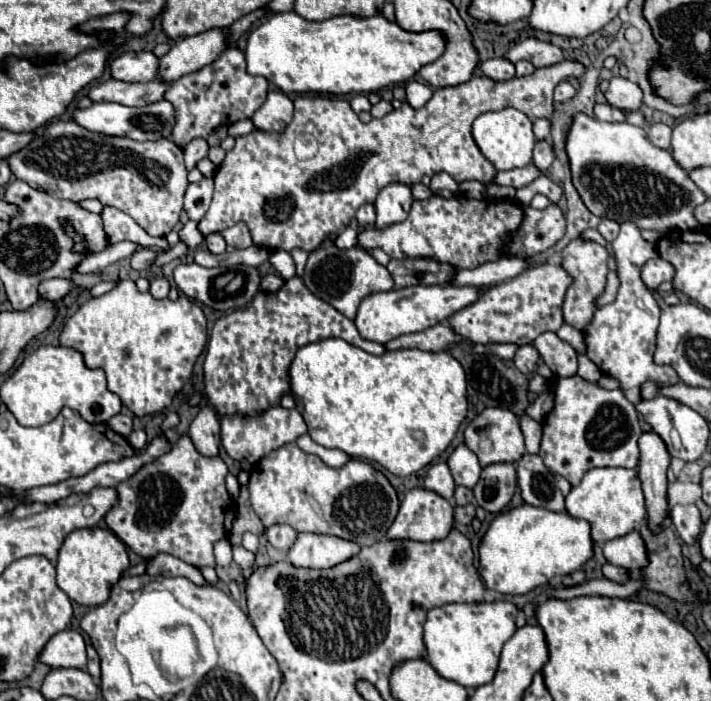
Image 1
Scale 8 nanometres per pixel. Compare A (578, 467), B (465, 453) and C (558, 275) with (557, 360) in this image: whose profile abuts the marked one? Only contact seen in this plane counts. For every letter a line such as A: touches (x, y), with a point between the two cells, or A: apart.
A: touches (565, 376)
B: apart
C: touches (543, 333)

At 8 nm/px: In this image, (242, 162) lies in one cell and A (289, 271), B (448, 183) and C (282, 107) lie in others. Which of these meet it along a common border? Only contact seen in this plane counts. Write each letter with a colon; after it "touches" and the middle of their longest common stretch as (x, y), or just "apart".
A: touches (280, 249)
B: touches (449, 175)
C: touches (285, 128)

